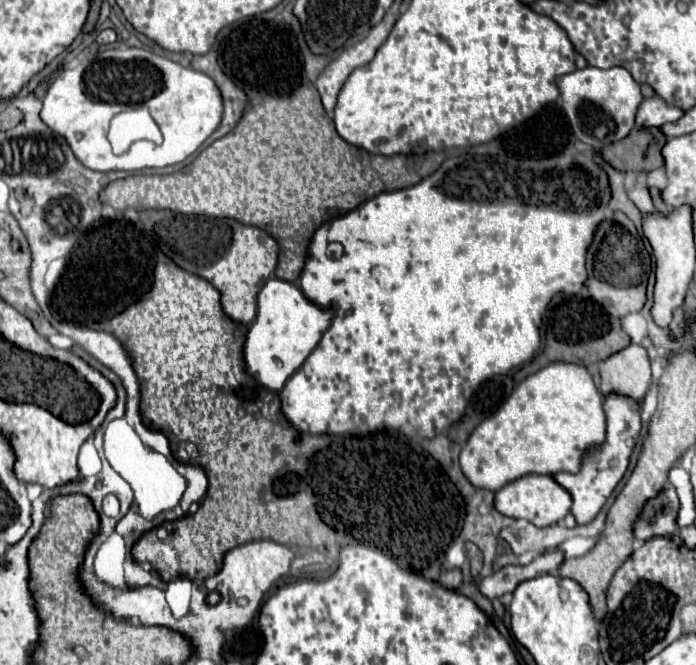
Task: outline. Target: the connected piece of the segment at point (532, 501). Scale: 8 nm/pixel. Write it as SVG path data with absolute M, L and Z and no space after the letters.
M524 475L520 479L504 485L500 491L496 491L494 507L502 515L508 515L514 519L526 519L532 525L544 529L544 527L550 527L550 525L562 521L570 513L572 495L560 483L556 483L556 479L550 475Z

